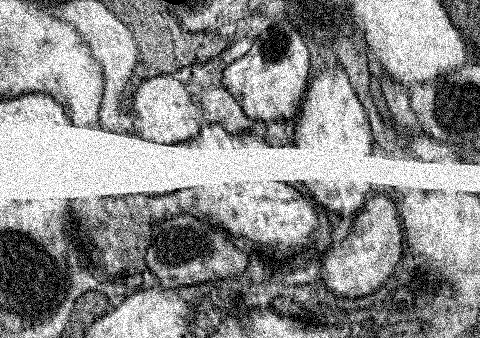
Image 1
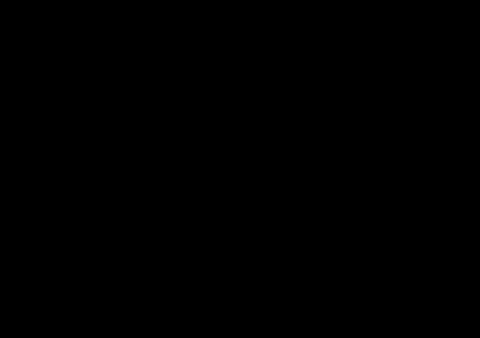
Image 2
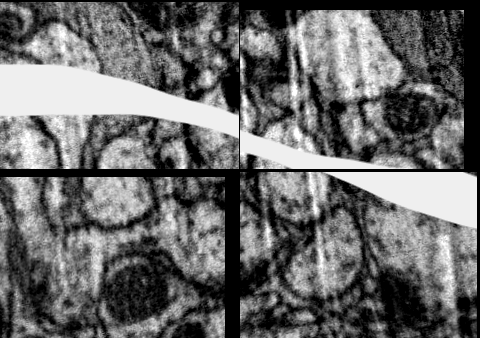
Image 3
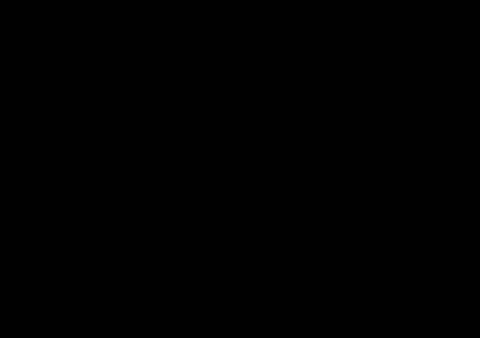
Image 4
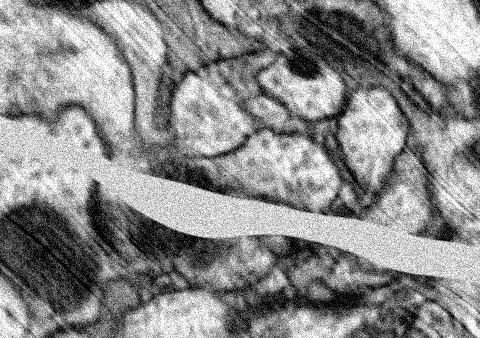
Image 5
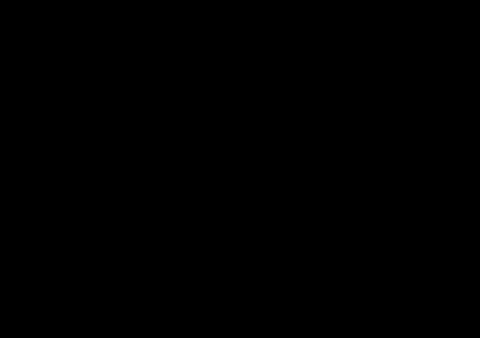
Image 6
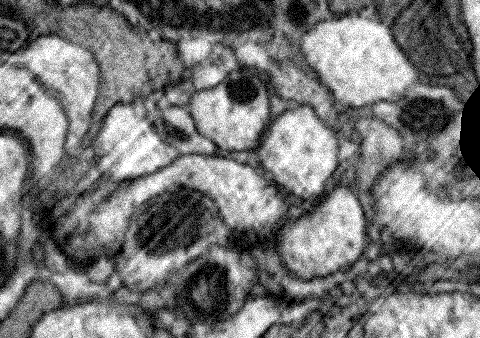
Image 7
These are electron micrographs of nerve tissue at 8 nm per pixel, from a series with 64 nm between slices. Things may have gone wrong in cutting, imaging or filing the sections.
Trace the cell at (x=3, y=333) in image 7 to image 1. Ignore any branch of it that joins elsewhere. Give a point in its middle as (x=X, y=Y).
(x=87, y=309)

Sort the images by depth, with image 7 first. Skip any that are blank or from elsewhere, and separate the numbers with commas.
7, 3, 1, 5

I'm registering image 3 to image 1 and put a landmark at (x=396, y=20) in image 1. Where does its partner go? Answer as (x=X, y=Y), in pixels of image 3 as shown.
(x=342, y=55)

